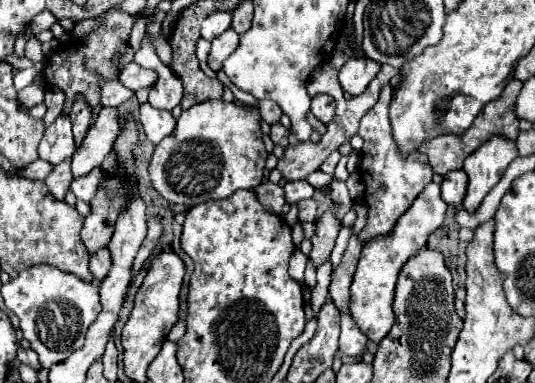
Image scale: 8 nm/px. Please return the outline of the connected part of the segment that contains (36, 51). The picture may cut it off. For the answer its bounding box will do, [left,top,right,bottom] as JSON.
[26,37,44,63]

